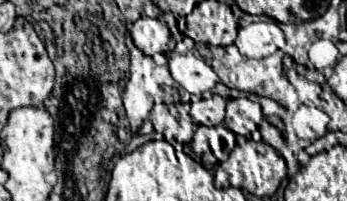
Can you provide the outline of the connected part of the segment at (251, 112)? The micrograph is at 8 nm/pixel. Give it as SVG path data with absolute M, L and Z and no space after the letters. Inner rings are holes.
M248 98L228 100L224 122L234 134L251 137L263 119L264 115L258 102Z

